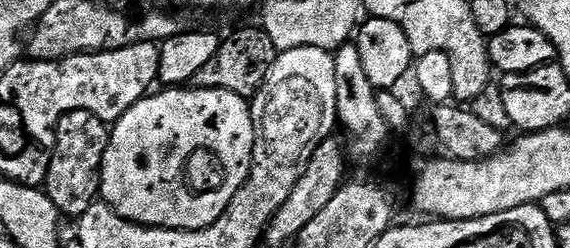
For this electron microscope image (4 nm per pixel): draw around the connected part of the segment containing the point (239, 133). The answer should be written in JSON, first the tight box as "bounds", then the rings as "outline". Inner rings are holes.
{"bounds":[101,86,257,232],"outline":[[[171,86],[166,89],[166,92],[167,96],[155,96],[156,94],[144,96],[143,103],[135,105],[124,119],[118,121],[117,126],[110,129],[101,173],[101,196],[104,201],[110,203],[117,215],[132,220],[134,224],[145,224],[152,228],[178,228],[180,232],[196,232],[217,222],[217,218],[221,218],[223,210],[237,194],[239,185],[247,181],[249,161],[257,135],[257,124],[254,119],[247,120],[249,108],[246,103],[241,102],[240,97],[224,94],[219,88]]]}

